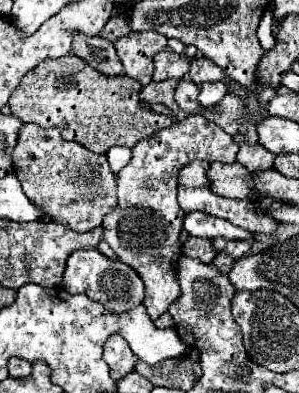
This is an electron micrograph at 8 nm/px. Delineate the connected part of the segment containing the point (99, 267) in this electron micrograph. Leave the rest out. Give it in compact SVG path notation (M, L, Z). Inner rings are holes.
M78 251L72 253L66 263L66 273L62 279L62 287L68 293L84 293L92 301L104 305L110 313L122 315L124 311L134 309L136 305L142 305L144 301L144 283L140 275L130 267L124 265L120 259L108 259L100 251Z

